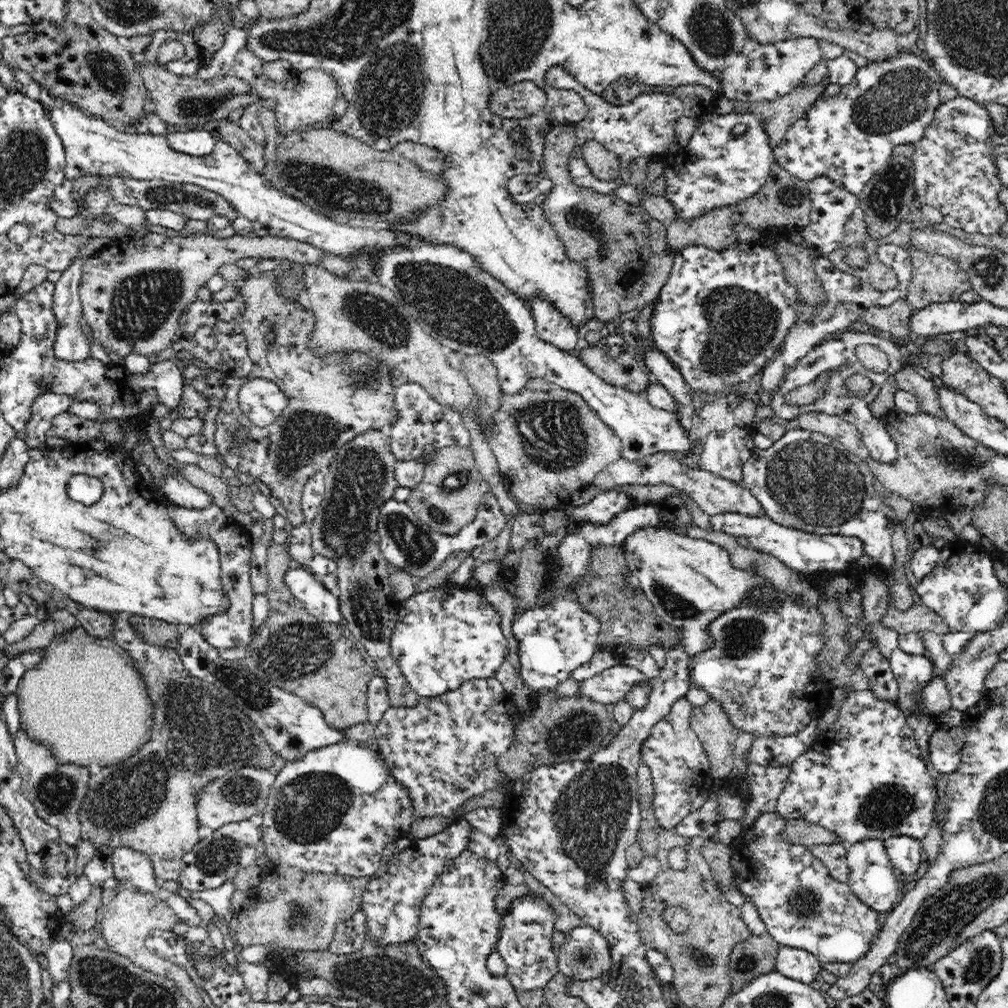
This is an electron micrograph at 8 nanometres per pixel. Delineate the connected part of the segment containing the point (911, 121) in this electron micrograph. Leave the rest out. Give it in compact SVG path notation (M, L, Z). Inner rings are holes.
M918 54L900 55L881 63L868 62L859 73L856 80L842 87L836 96L824 96L788 126L782 140L776 142L773 148L778 166L806 183L826 177L836 186L859 194L866 182L890 160L895 146L908 144L922 136L926 124L930 124L940 104L938 88L942 81L931 63L921 59Z

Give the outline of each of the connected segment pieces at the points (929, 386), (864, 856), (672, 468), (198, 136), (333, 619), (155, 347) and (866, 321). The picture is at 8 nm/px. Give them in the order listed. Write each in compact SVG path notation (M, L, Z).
M911 364L903 366L894 374L898 389L912 393L919 402L921 413L941 415L940 405L934 393L934 381L928 375L920 375Z
M869 840L866 843L848 845L845 861L848 867L846 883L854 897L878 914L891 911L897 898L898 875L892 868L888 855L886 855L884 841Z
M658 453L656 455L635 457L634 460L622 457L605 466L594 476L591 484L600 490L612 490L614 486L626 484L669 484L685 491L694 502L706 513L735 512L744 516L764 516L765 508L760 504L757 496L742 483L742 481L728 480L714 476L706 471L692 469L682 463L676 455Z
M208 131L166 132L165 137L172 150L188 156L206 156L216 145L216 138Z
M308 568L290 569L285 581L294 596L307 608L308 614L327 623L345 622L339 597L330 592L321 578Z
M150 232L129 243L119 241L81 264L82 317L107 352L116 351L122 357L131 351L154 356L174 342L182 312L197 300L200 288L217 274L218 266L244 258L277 261L286 258L294 263L314 265L320 252L310 244L284 237L234 235L218 239L210 233L167 237Z
M894 304L892 308L872 307L860 317L860 321L871 331L887 332L892 338L908 343L915 336L912 333L912 315L909 304Z

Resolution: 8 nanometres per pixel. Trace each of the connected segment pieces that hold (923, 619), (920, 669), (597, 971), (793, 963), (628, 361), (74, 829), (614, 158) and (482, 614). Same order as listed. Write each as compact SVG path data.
M916 603L911 611L905 613L890 608L885 616L885 623L895 628L899 634L916 633L916 630L926 630L939 635L955 632L948 626L943 616L919 603Z
M896 649L889 656L889 663L894 678L898 683L898 698L896 698L894 704L898 707L900 713L906 718L910 718L910 716L926 716L926 720L934 726L934 732L947 730L949 726L945 723L945 716L949 715L951 709L930 709L928 707L928 696L925 696L925 688L930 683L933 683L933 680L938 675L931 658L926 657L924 654L908 654L903 650Z
M584 924L565 934L557 955L559 972L578 981L599 980L613 966L609 941L598 929Z
M784 945L779 948L775 970L784 976L810 984L821 968L817 955L805 948Z
M593 345L581 350L578 357L606 384L623 388L634 394L644 394L652 385L643 366L624 351L616 358L608 356L606 349Z
M20 729L14 740L15 754L17 755L18 771L21 775L21 795L25 795L37 812L37 816L46 823L56 826L61 837L70 845L79 841L78 806L87 794L86 784L89 780L89 770L80 766L57 764L51 753L36 745L26 737Z
M581 93L588 113L574 126L576 140L568 160L568 172L575 185L594 189L610 197L617 187L629 180L628 162L639 156L649 159L664 155L667 145L675 139L674 124L682 116L682 102L676 95L649 94L633 99L626 106L606 103L600 95Z
M448 579L441 586L438 586L438 588L430 588L424 592L412 592L410 596L404 598L403 602L399 603L396 612L396 624L390 635L389 643L391 653L394 657L394 662L398 665L404 677L406 677L408 686L412 692L416 693L419 697L438 696L442 693L454 690L472 679L494 679L498 668L502 666L502 662L506 662L506 658L508 658L508 639L506 639L504 632L502 632L502 616L500 616L500 612L492 606L492 602L488 602L488 598L485 598L482 594L483 587L478 587L474 581L471 583L458 584Z

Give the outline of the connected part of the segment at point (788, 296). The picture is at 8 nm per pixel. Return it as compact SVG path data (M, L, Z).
M738 242L736 246L724 252L710 251L704 247L680 248L674 255L673 261L674 263L670 276L668 276L668 282L666 282L666 285L661 290L657 311L654 312L653 332L654 341L658 342L658 349L662 349L670 357L670 360L674 361L674 364L677 364L688 387L696 391L704 391L706 395L710 392L724 394L724 388L728 385L733 386L735 383L749 382L752 376L761 372L766 361L772 359L774 353L782 347L786 335L786 328L790 328L795 322L795 306L793 306L792 301L796 301L799 296L796 290L790 284L787 284L784 281L784 277L781 276L780 265L778 265L774 253L768 251L764 245L754 244L753 246L750 242Z

